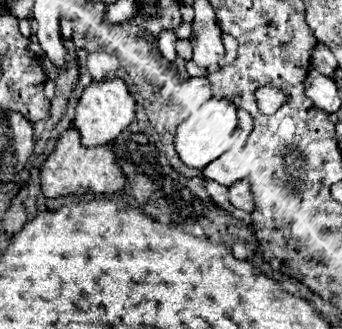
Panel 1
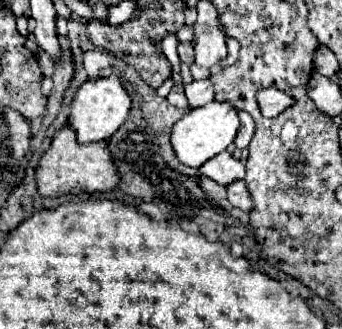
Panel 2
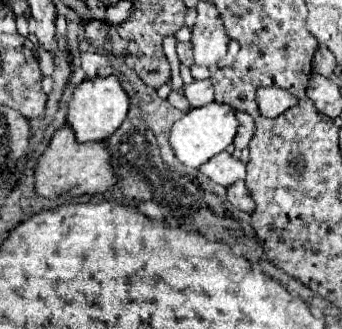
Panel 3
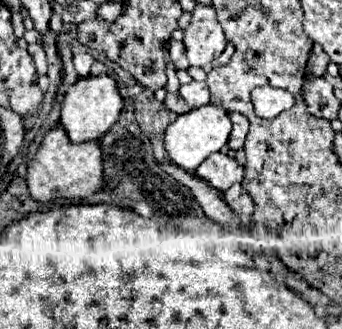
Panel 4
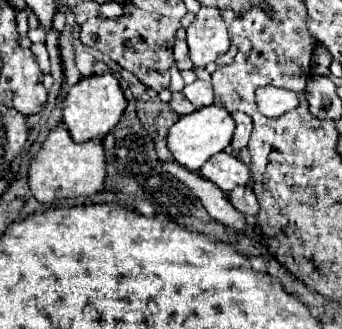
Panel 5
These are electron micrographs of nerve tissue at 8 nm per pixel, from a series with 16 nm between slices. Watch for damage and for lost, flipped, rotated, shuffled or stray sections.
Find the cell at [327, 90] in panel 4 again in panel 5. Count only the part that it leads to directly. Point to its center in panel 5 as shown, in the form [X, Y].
[321, 95]

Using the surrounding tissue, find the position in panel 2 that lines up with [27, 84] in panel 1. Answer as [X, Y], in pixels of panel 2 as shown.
[24, 82]

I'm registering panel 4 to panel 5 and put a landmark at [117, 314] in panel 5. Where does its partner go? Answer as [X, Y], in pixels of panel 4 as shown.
[121, 314]

